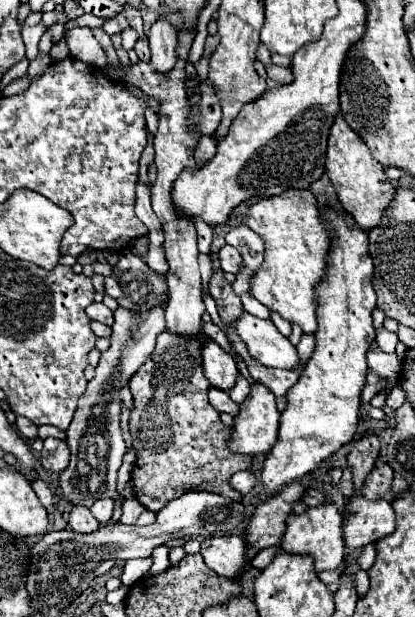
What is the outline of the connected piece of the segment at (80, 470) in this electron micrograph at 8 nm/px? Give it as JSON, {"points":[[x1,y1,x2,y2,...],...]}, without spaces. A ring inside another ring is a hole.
{"points":[[155,307,149,313,141,313,139,319,133,319,133,313,127,309,117,309,115,311,115,323,113,323,113,335,111,335,111,347,101,355,101,361,95,369,95,377,89,381,87,391,81,395,77,413,67,429,67,445,71,449,71,463,69,467,59,475,59,495,71,503,71,505,83,505,91,507,95,501,105,499,105,497,115,497,115,479,117,479,117,469,121,465,121,459,125,455,125,443,121,437,119,429,119,415,121,415,121,397,119,391,125,383,129,383,131,375,147,361,147,357,155,349,155,339,159,333,165,331,165,307]]}

